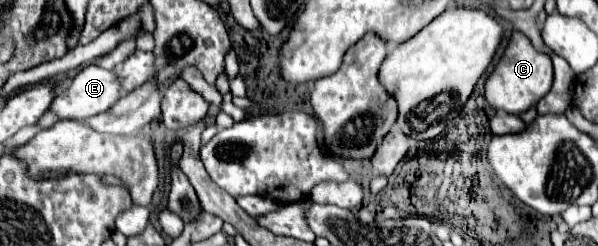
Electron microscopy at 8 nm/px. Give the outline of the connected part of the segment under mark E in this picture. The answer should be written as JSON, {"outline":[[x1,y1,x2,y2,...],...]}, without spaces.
{"outline":[[88,64,78,70,70,88,66,88,62,94,58,94,50,108,56,112,56,116,60,120,86,120,94,114,102,114,108,108,112,108,120,100,120,96,122,96,122,84,120,84,116,72]]}

